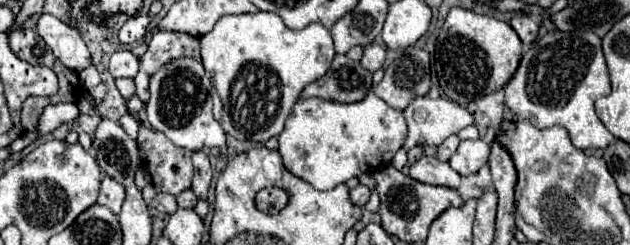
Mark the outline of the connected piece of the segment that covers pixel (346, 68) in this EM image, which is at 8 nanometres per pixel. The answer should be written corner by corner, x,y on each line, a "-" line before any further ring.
335,56
331,62
331,68
327,74
309,86
303,88
301,98
323,98
323,100
333,100
333,102
359,102
365,98
365,94
371,88
371,72
367,72
359,62
347,58
347,56

